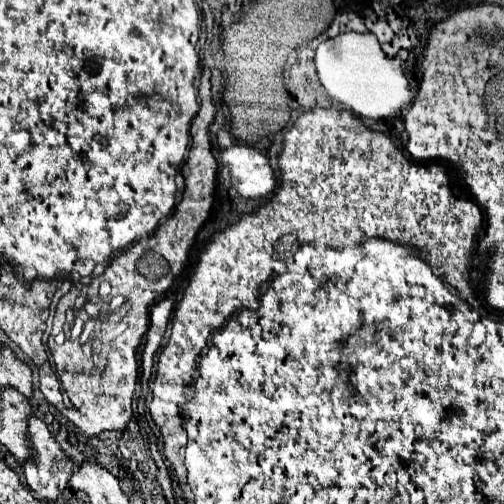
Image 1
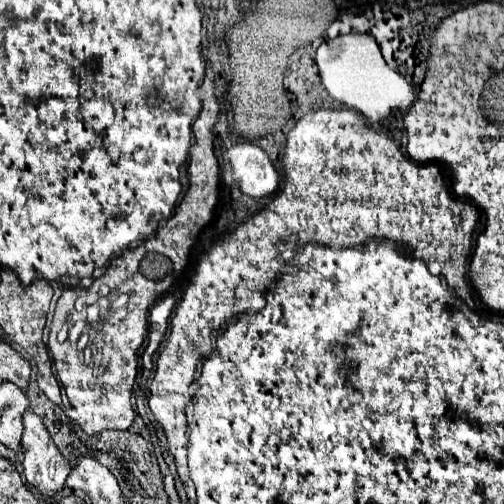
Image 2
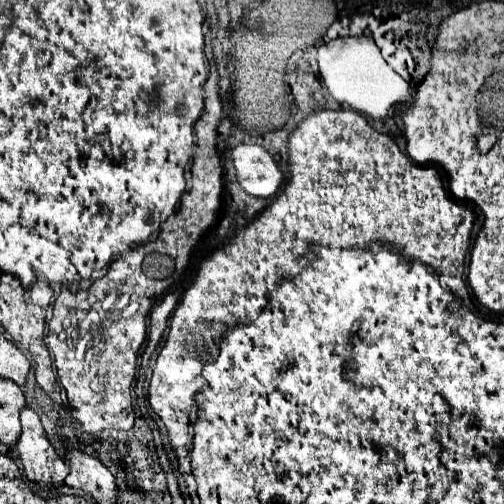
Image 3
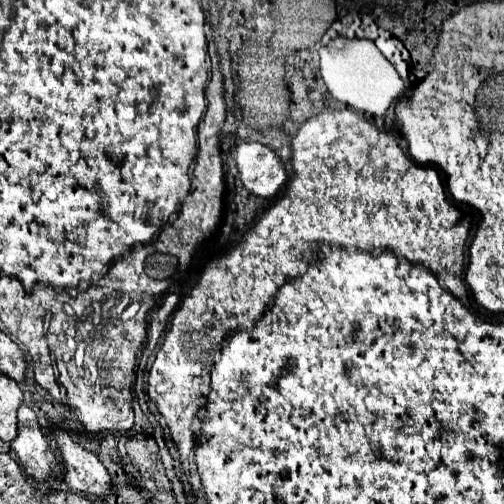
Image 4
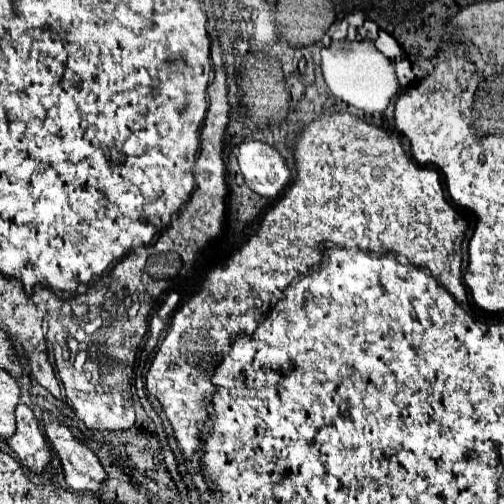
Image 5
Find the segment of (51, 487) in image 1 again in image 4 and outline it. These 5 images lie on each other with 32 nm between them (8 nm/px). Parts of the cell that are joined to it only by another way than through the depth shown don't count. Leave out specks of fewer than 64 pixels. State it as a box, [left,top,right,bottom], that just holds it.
[12,404,64,480]

